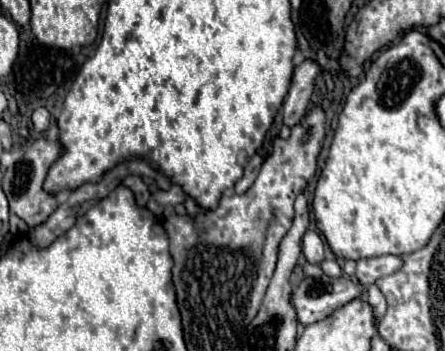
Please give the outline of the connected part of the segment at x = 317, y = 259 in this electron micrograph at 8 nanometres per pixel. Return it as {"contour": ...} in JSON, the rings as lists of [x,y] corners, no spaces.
{"contour":[[[308,229],[304,233],[304,237],[302,237],[302,253],[308,259],[308,263],[316,263],[316,265],[322,263],[322,259],[324,259],[324,243],[318,237],[316,231]]]}

